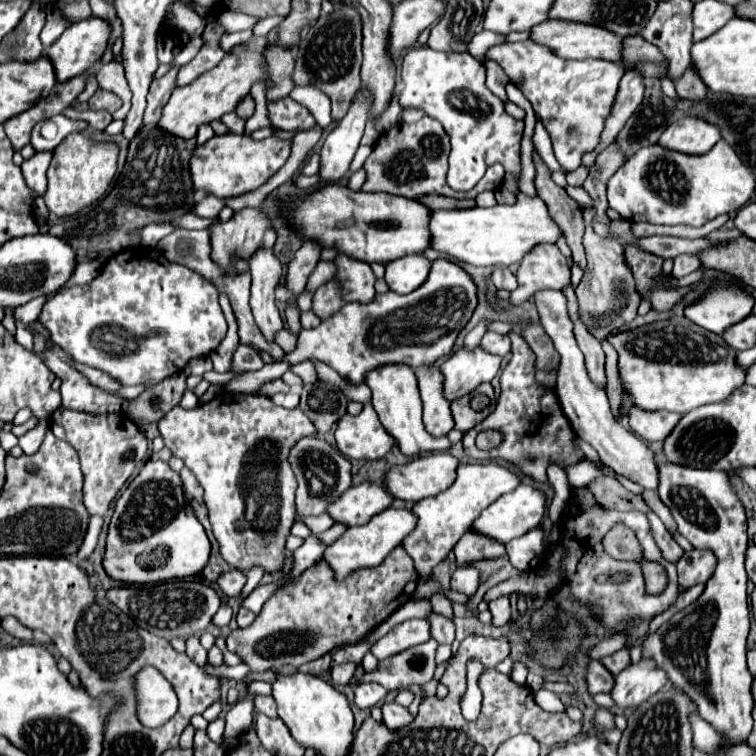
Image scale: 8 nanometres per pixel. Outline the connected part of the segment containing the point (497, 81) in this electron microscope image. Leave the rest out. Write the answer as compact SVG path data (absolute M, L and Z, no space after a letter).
M491 59L485 61L485 69L487 69L487 89L491 89L501 101L507 101L505 85L509 83L509 79L505 77L505 71L497 65L497 61Z

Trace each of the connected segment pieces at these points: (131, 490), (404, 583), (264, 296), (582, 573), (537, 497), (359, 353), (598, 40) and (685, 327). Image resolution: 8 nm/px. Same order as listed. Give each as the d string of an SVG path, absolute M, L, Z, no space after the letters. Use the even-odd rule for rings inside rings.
M149 459L117 499L103 557L107 575L123 583L179 579L201 573L209 561L209 553L207 533L185 497L179 473L165 461Z
M403 547L393 549L381 565L357 569L345 579L337 579L329 563L319 561L299 577L285 581L249 627L231 631L227 649L237 653L255 673L283 665L299 667L335 647L359 643L371 627L381 625L397 607L409 601L415 587L417 571Z
M257 249L249 259L249 273L253 277L251 311L255 323L267 341L273 341L277 329L283 329L283 319L275 307L275 289L283 275L283 265L273 255L273 249Z
M599 507L599 509L589 511L587 515L581 515L575 519L569 517L565 521L565 527L567 529L563 531L563 543L567 547L567 557L563 559L561 573L567 577L571 591L573 591L573 597L587 601L587 603L593 603L599 609L599 615L607 627L619 627L621 621L631 621L635 617L655 617L655 613L659 613L661 609L667 609L677 599L675 563L669 563L661 557L661 551L657 549L653 535L649 533L649 523L647 523L647 517L643 513L619 513L619 511L609 511L605 507ZM617 523L627 525L637 535L637 539L641 541L641 547L643 547L643 559L645 561L655 561L655 563L661 563L665 567L667 587L663 593L649 595L645 591L645 577L643 577L643 569L641 569L639 561L615 561L613 557L609 557L603 551L601 541L603 541L605 533L611 527L615 527ZM617 571L623 571L627 575L627 579L623 583L597 583L595 581L597 575L613 575Z
M519 485L515 491L499 497L493 505L489 505L489 509L485 509L485 513L481 513L481 517L473 523L471 529L477 533L485 533L497 541L509 543L511 539L521 537L527 531L535 529L541 523L543 515L545 515L545 493L535 487L529 487L529 485Z
M435 259L427 281L407 295L387 291L375 295L371 303L347 303L343 309L321 321L319 327L301 331L297 347L272 364L258 371L247 371L231 379L223 389L233 393L257 393L263 383L279 379L292 365L303 359L317 359L335 369L347 383L361 385L369 371L383 365L405 363L411 369L417 365L439 361L451 353L459 331L469 323L477 307L477 285L471 275L449 259Z
M547 19L541 25L535 25L531 29L531 39L535 39L541 45L549 45L559 57L567 57L567 59L595 57L595 59L607 59L607 61L623 61L623 37L599 25Z
M677 315L667 321L655 321L649 325L635 327L635 329L627 329L627 331L609 335L607 341L615 347L619 355L619 375L625 385L623 391L627 393L631 403L643 411L663 409L663 411L685 415L701 405L727 399L733 393L733 389L743 385L745 371L735 365L735 349L729 347L721 335L695 325L685 315Z

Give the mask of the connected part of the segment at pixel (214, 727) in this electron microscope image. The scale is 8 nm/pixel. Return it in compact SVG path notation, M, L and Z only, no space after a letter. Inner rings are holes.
M215 719L209 723L207 727L207 735L215 741L215 743L221 743L223 741L223 729L225 729L225 721L223 719Z

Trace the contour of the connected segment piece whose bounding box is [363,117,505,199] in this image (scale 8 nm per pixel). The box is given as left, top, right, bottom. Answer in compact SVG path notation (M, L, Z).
M423 117L421 121L413 125L397 123L395 127L391 127L377 139L371 155L367 157L365 167L363 167L367 171L367 181L363 183L363 191L383 191L383 193L403 195L403 197L413 197L413 199L431 195L431 193L439 193L439 195L447 195L455 199L469 199L469 197L473 199L481 191L499 189L499 185L503 183L505 171L499 163L495 163L483 175L483 185L475 185L467 193L453 191L445 181L447 157L449 157L449 137L437 121L433 121L431 117Z

